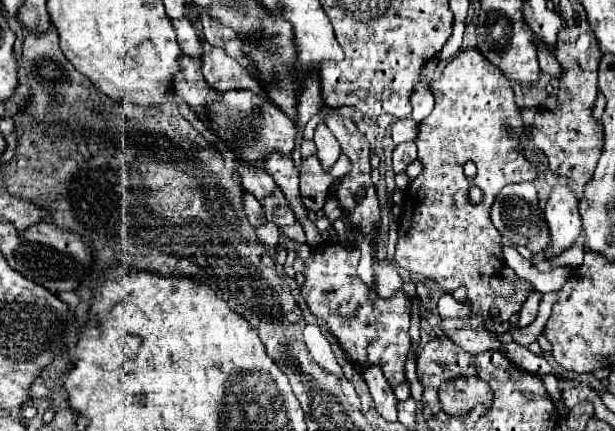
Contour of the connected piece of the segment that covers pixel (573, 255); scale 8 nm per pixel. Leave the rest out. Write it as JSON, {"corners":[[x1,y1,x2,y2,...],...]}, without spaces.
{"corners":[[581,232,579,238,577,239,576,243,563,252,558,257,555,257,552,261,541,261,541,262,533,262,533,266,537,268,539,271,546,272,549,271,555,267,558,267,560,265,569,264,576,268,577,266,580,266,583,263,584,260,584,251,583,251,583,239,584,233]]}

